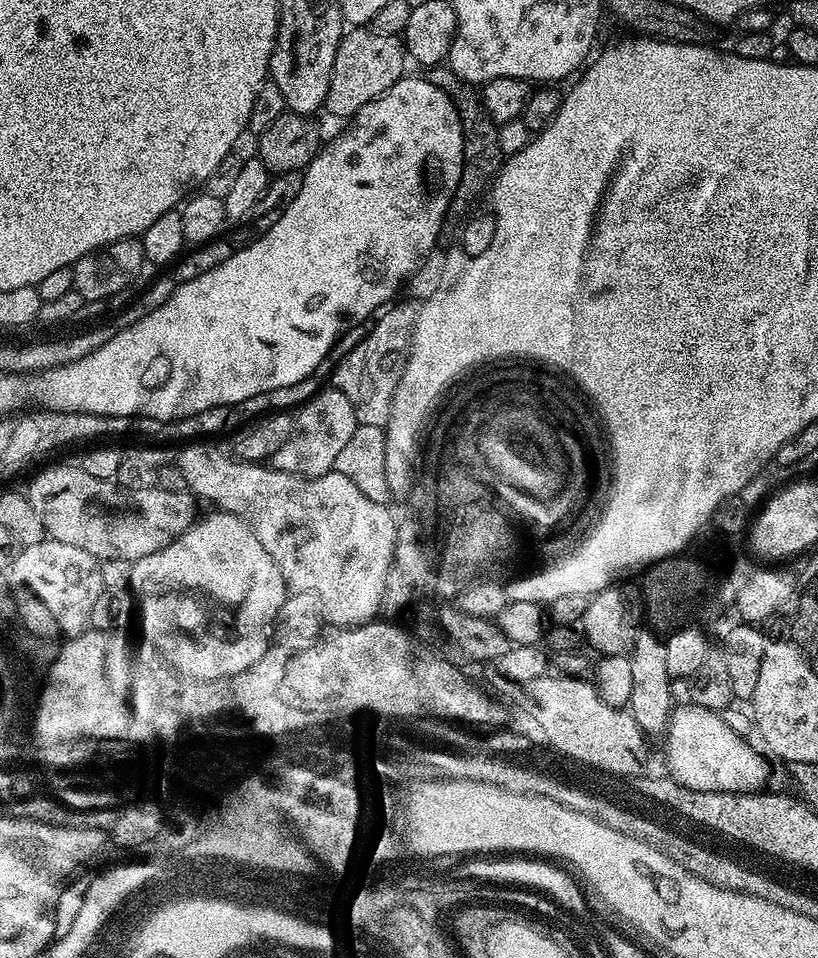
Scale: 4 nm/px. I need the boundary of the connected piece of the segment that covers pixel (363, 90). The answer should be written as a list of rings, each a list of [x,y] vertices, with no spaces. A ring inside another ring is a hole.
[[[364,26],[345,31],[338,42],[338,54],[334,54],[334,66],[330,74],[330,90],[326,94],[324,108],[332,116],[351,118],[366,102],[381,96],[405,75],[406,53],[400,36],[383,36]]]

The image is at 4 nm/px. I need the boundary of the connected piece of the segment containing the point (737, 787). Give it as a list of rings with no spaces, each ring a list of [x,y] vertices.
[[[692,705],[680,707],[673,711],[666,729],[671,779],[690,790],[759,793],[768,780],[765,753],[755,752],[745,737],[726,724],[719,711]]]

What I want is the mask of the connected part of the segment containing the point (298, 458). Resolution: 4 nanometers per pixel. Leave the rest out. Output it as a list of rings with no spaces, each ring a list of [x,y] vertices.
[[[334,386],[325,387],[299,406],[294,416],[292,437],[278,454],[272,456],[271,467],[295,476],[321,476],[331,472],[338,462],[338,453],[346,447],[346,441],[354,435],[356,426],[354,406],[350,406],[346,394]]]

